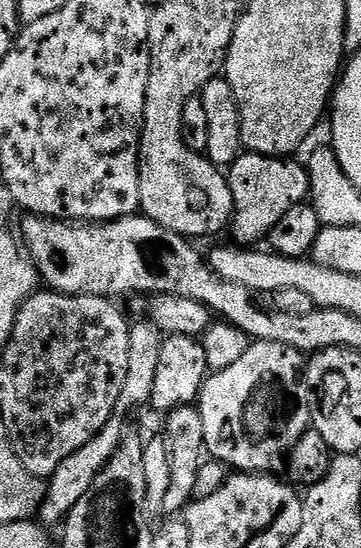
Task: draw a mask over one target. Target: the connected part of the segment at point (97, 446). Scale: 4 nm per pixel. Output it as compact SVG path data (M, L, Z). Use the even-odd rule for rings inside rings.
M150 322L142 323L131 324L129 374L125 374L125 386L121 390L121 398L115 407L115 415L111 417L109 422L105 422L105 426L93 439L85 442L85 446L81 446L81 450L77 450L77 454L69 454L69 458L65 458L65 462L61 462L61 466L57 466L57 470L46 481L43 503L40 504L37 513L38 519L44 525L52 526L51 524L56 524L56 526L59 526L66 521L68 514L73 510L73 506L77 506L77 502L81 502L81 498L85 498L85 490L89 490L89 486L93 486L93 478L97 478L99 471L107 465L109 458L113 458L117 446L123 441L125 435L123 419L126 418L127 412L141 407L142 404L146 405L150 401L153 378L157 378L157 366L161 358L161 346L164 337L154 324Z

